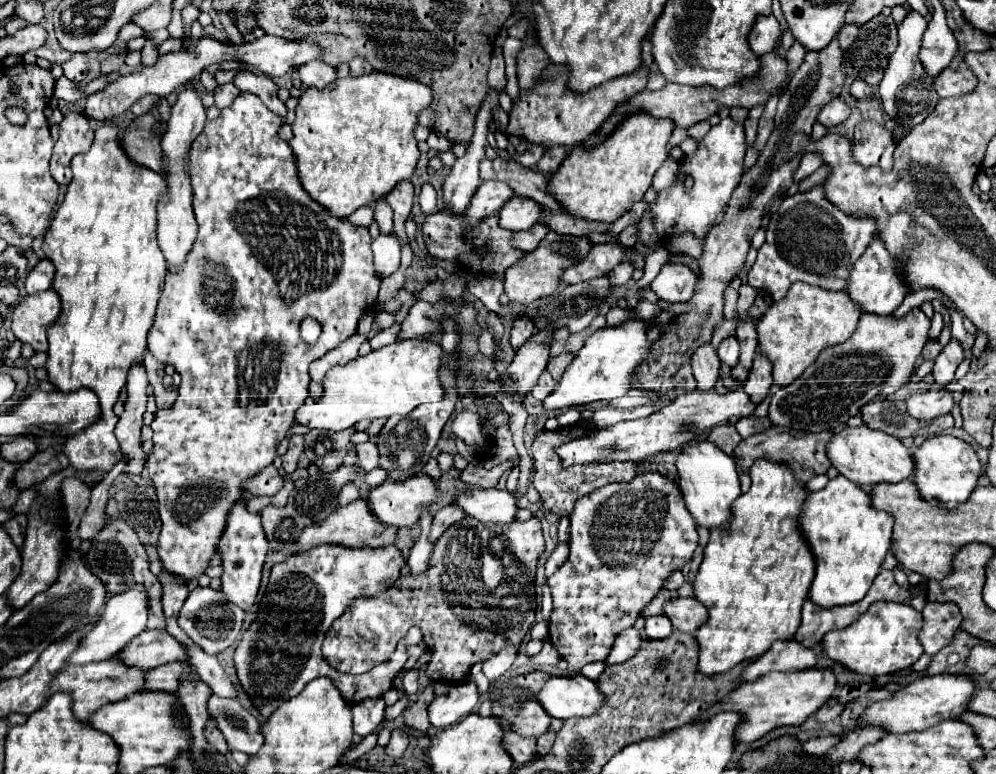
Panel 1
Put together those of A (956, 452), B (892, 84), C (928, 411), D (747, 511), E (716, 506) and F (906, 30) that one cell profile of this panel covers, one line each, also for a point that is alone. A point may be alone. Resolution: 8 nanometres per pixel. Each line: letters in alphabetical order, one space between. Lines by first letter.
A
B F
C
D
E

